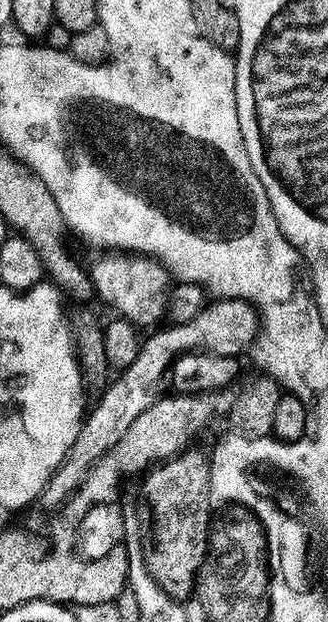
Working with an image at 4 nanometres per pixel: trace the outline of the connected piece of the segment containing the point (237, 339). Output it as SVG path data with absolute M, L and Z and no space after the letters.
M228 298L226 300L212 301L210 304L204 306L203 311L194 317L193 320L188 323L172 325L170 329L160 329L158 332L152 333L152 338L148 337L144 341L141 348L141 356L137 356L137 361L133 363L133 368L122 371L116 377L119 379L116 382L114 379L102 391L102 394L104 393L103 403L92 414L90 411L86 415L83 430L80 432L78 440L73 444L69 456L63 462L63 467L52 476L50 484L43 489L41 502L42 505L45 504L48 506L48 511L54 512L60 506L65 505L81 488L81 484L89 476L91 469L121 441L125 436L125 432L129 432L129 428L133 428L133 424L137 424L137 420L141 420L141 416L145 416L145 412L149 412L149 408L153 408L153 404L157 404L159 399L164 397L166 390L163 389L168 389L169 375L179 358L183 357L184 354L216 354L217 356L225 356L226 358L239 358L243 356L246 350L248 353L254 347L261 333L261 323L259 321L259 311L250 302Z

